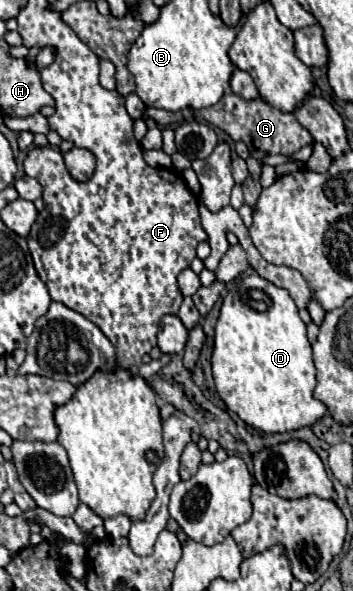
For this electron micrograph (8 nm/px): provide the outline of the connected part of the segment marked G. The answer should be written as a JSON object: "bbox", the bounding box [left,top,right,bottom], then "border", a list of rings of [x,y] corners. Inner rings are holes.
{"bbox":[184,93,312,155],"border":[[[226,93],[216,105],[210,107],[210,111],[208,111],[208,107],[198,109],[198,111],[184,109],[184,121],[190,121],[192,117],[198,121],[210,123],[212,127],[218,127],[224,133],[228,133],[234,141],[244,141],[248,147],[260,149],[268,155],[278,155],[278,153],[290,155],[312,141],[312,135],[296,121],[296,117],[292,113],[284,113],[284,111],[268,105],[262,97],[244,101],[242,97],[236,97],[236,93]]]}

